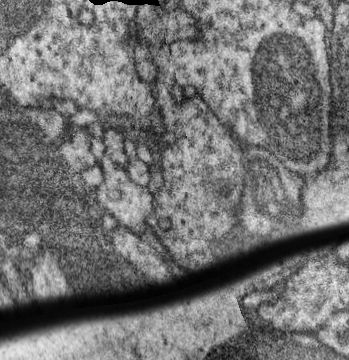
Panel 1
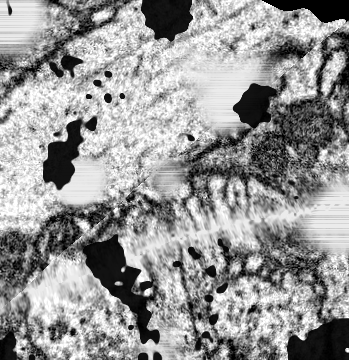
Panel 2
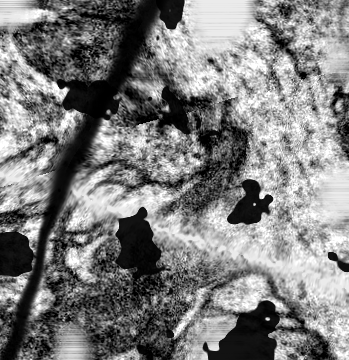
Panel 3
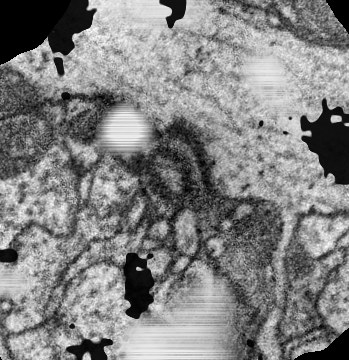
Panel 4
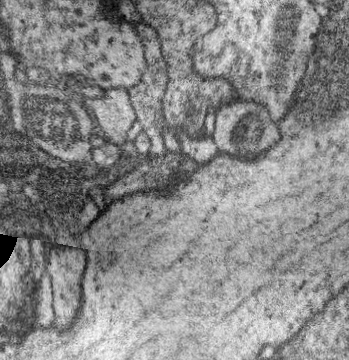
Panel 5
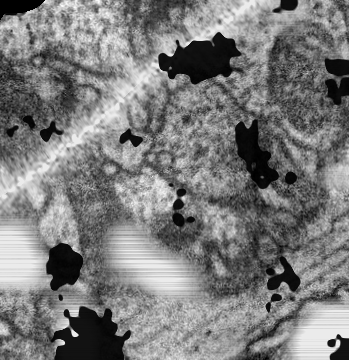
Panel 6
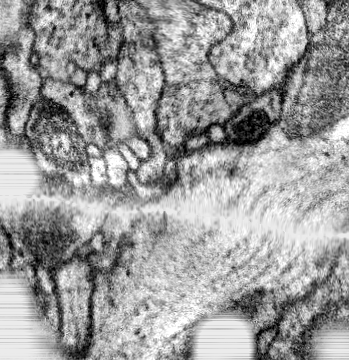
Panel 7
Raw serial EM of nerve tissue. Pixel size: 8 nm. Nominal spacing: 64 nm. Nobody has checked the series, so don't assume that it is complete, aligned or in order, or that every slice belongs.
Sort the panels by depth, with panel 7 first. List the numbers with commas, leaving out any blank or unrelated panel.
7, 2, 5, 4, 3, 1, 6

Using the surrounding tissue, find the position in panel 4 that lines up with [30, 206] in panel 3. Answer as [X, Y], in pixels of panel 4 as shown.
[51, 303]

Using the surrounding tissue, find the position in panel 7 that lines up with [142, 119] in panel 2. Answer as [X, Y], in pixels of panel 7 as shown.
[196, 260]

